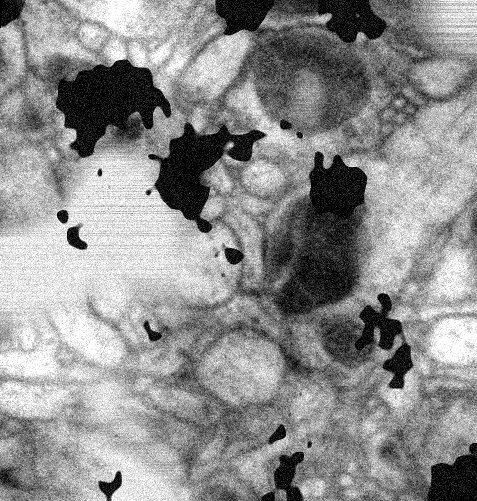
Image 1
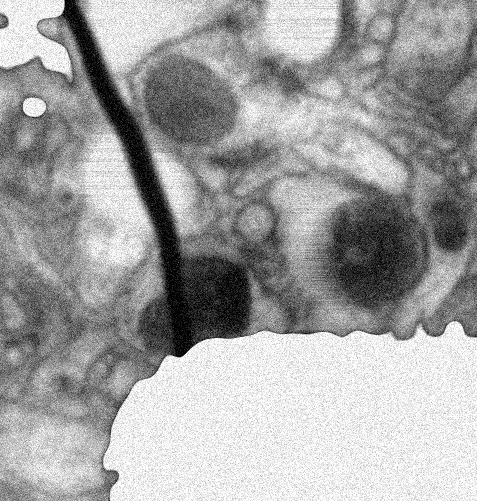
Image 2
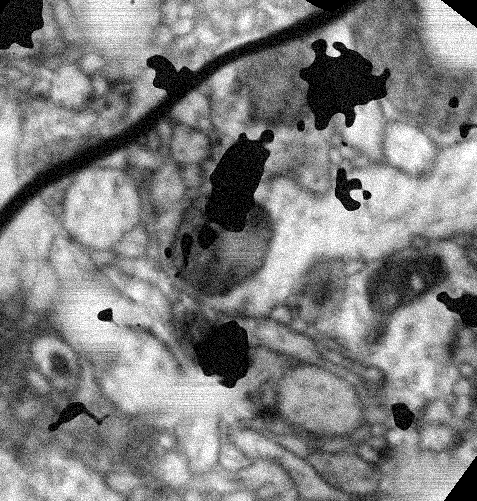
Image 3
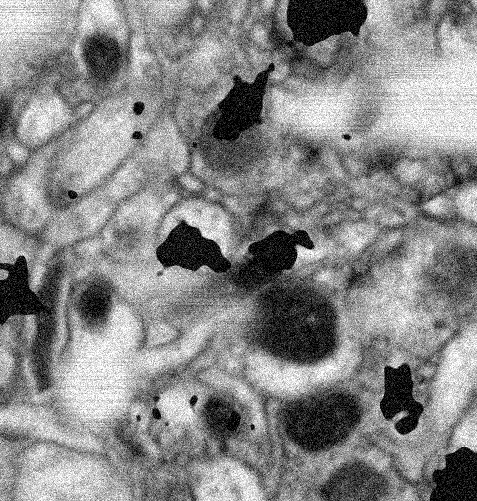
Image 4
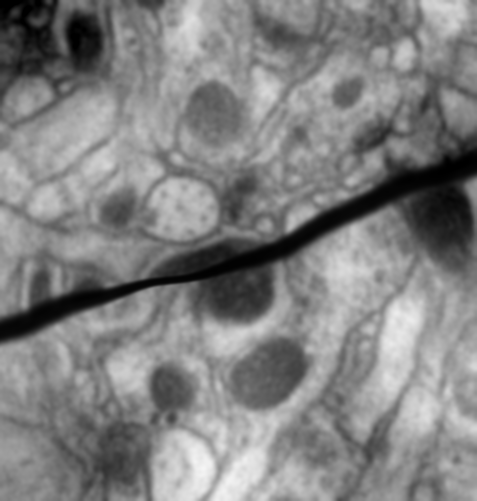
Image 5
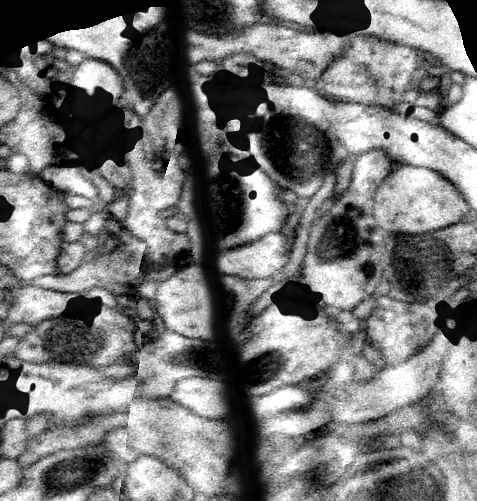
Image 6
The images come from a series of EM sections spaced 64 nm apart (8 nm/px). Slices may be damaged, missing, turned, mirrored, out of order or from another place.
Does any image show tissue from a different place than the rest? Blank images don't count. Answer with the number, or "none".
none

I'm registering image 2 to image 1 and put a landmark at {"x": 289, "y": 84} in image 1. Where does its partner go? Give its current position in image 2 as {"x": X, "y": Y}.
{"x": 356, "y": 234}

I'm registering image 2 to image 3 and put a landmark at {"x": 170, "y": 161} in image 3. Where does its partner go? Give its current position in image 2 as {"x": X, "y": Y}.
{"x": 232, "y": 216}

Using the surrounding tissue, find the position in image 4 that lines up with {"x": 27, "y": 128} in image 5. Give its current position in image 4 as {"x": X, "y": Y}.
{"x": 44, "y": 153}

